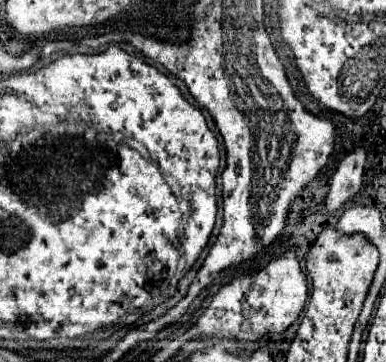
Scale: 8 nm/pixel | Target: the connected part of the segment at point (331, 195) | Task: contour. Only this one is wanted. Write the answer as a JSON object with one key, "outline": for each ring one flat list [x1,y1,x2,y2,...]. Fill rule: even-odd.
{"outline":[[363,145,355,147,351,153,343,157,339,163,333,179,331,179,331,189,327,193,327,209,337,211,341,209,361,187,361,177,367,161,367,151]]}

